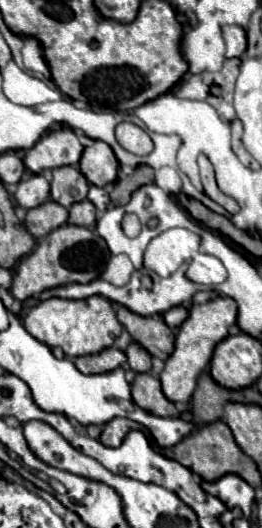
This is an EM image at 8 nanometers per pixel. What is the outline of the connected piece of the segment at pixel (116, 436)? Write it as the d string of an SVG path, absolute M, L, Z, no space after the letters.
M117 417L111 419L109 423L103 425L103 433L101 433L101 443L107 447L119 447L125 439L125 435L129 431L143 431L143 427L127 417Z

